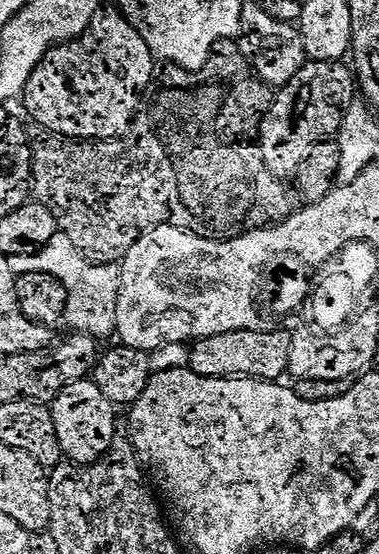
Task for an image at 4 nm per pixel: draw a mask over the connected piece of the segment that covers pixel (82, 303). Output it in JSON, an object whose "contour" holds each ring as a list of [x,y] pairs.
{"contour":[[[61,230],[55,231],[50,237],[44,249],[29,257],[29,267],[37,272],[50,274],[58,279],[64,286],[66,293],[65,315],[68,322],[77,333],[91,336],[117,335],[120,326],[119,300],[122,295],[122,287],[125,283],[126,269],[119,264],[93,264],[83,252],[78,250],[77,245],[72,243],[72,238]]]}

